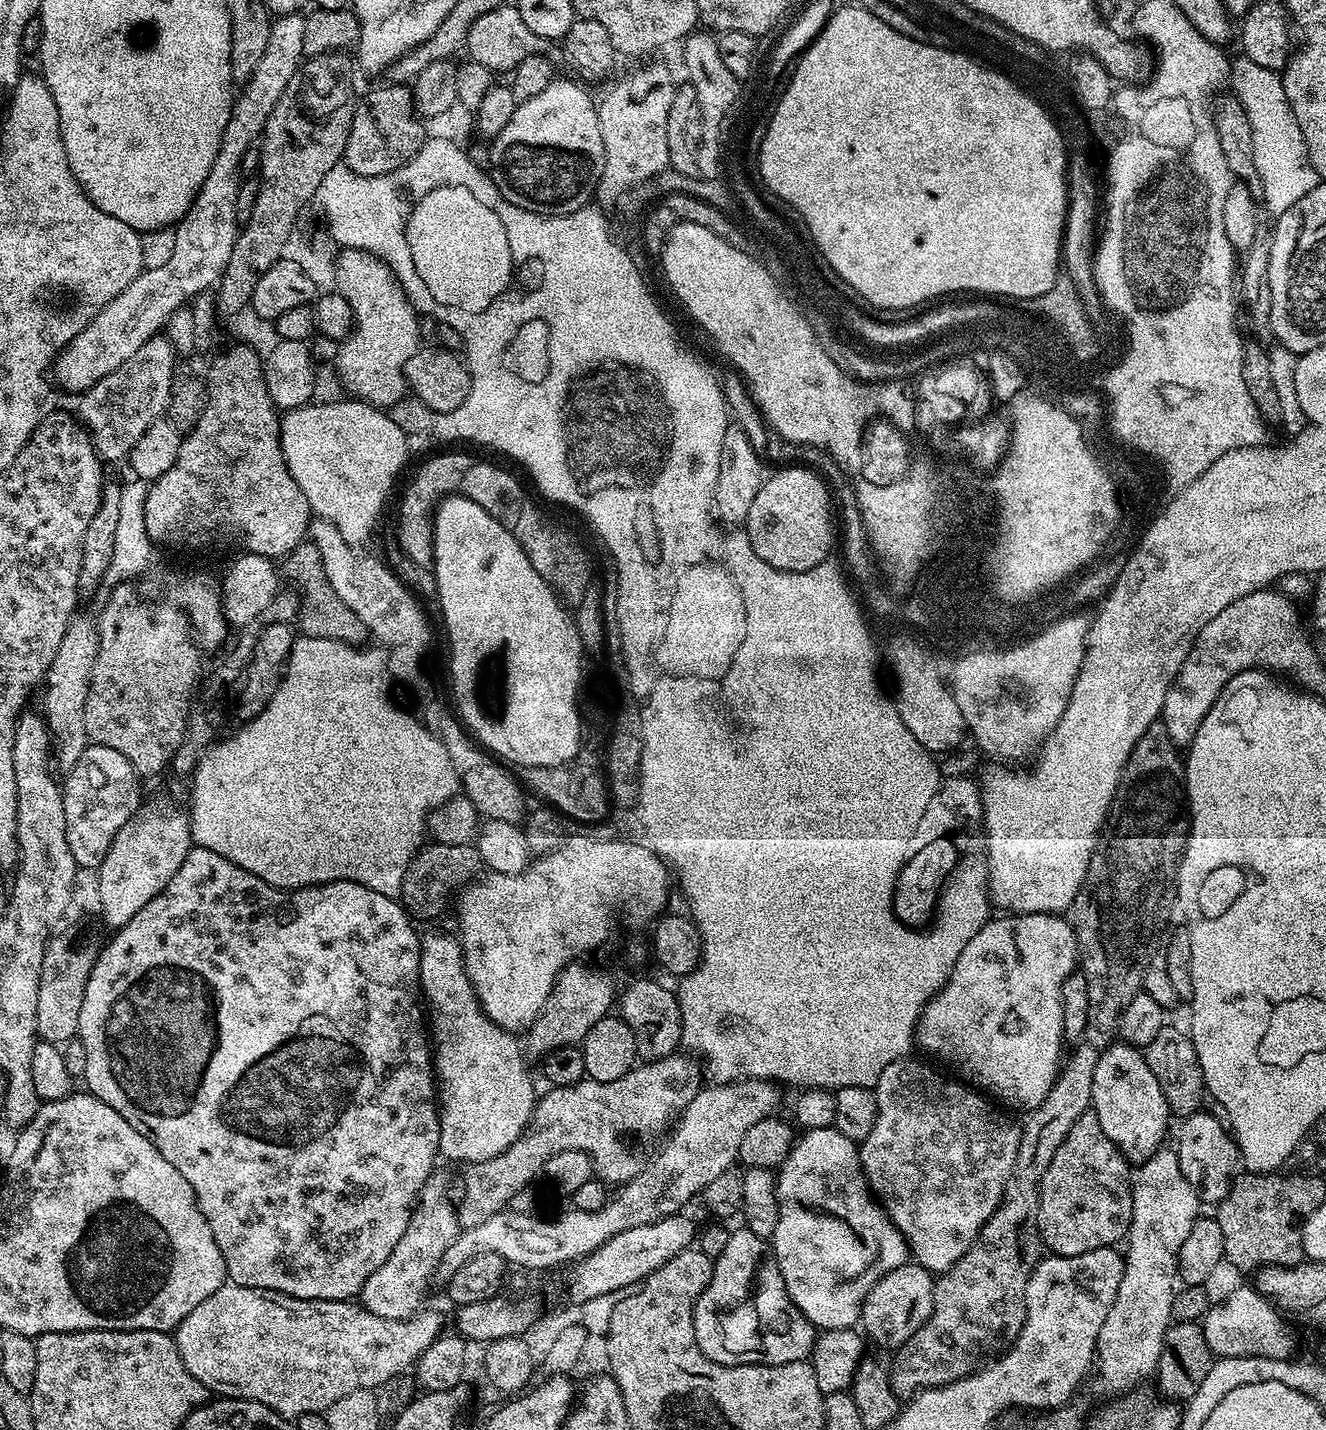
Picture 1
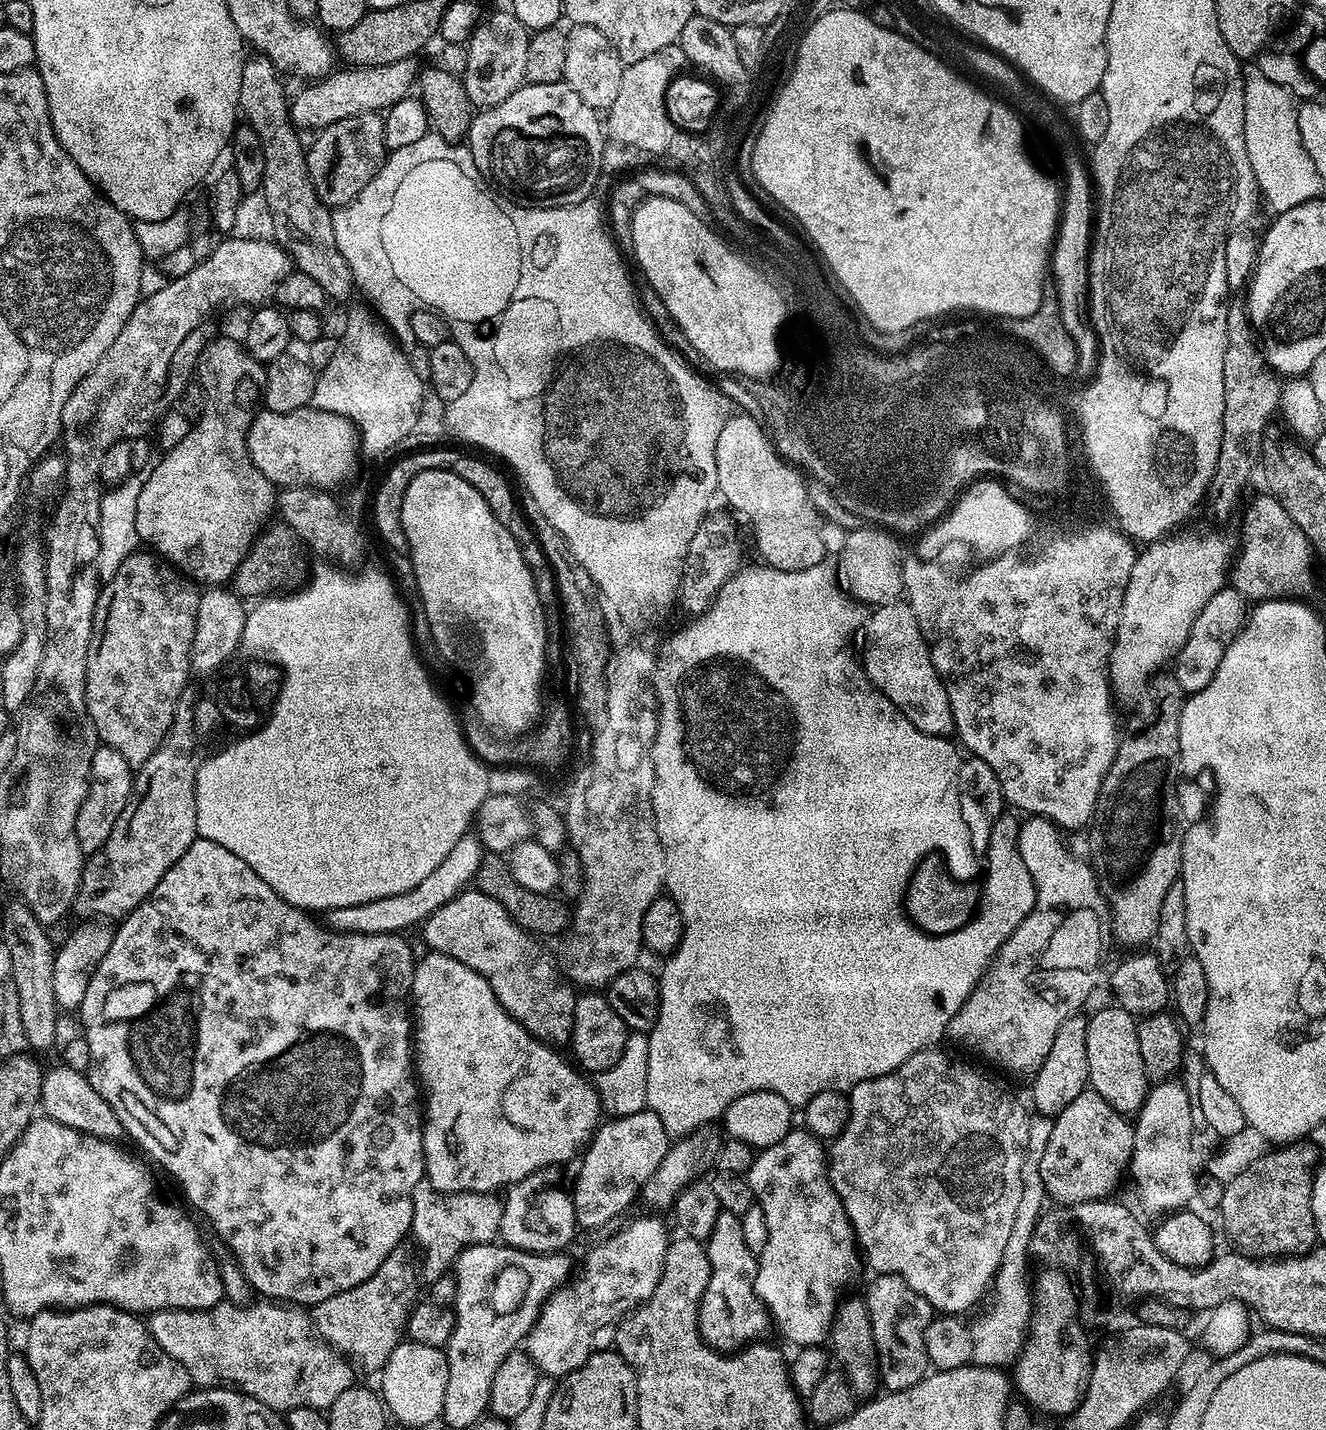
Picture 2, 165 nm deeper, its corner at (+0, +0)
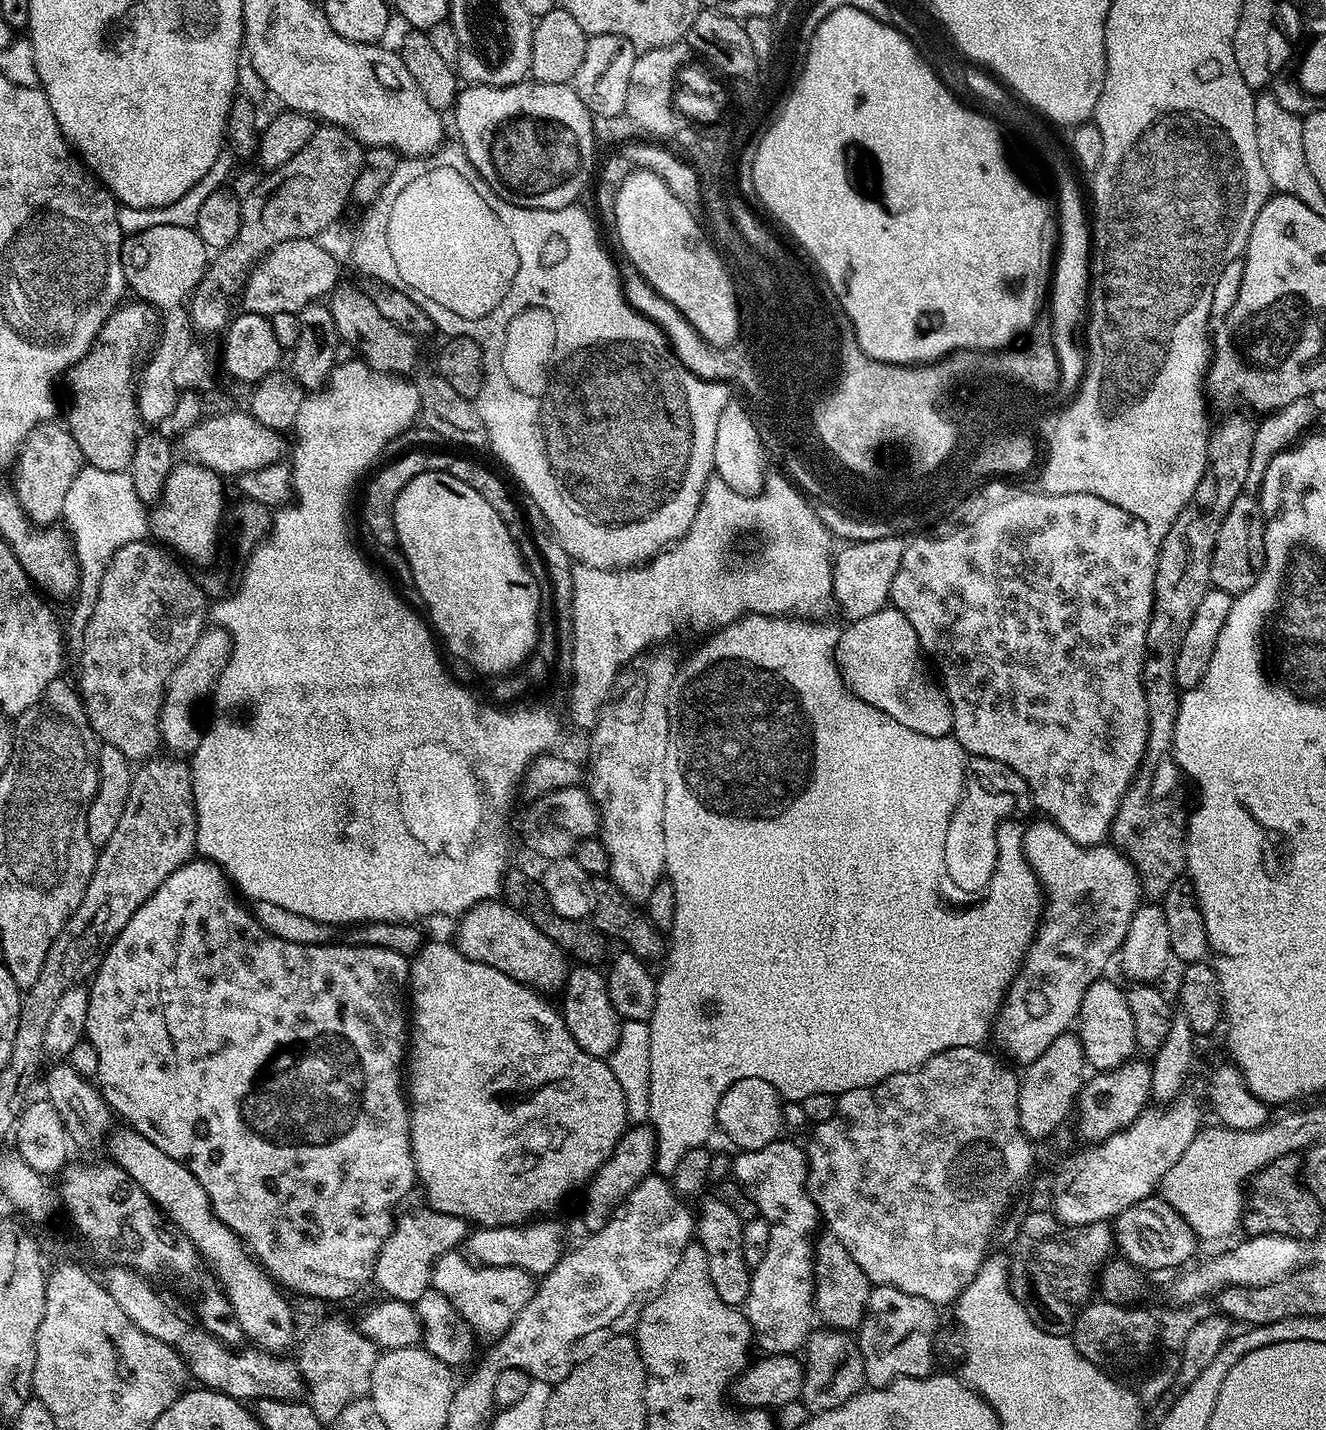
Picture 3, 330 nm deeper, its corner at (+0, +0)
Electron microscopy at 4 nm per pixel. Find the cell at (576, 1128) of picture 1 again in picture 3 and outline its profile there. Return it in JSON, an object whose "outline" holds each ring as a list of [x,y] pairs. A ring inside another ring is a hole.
{"outline":[[[419,1191],[409,1192],[400,1201],[394,1213],[392,1233],[376,1256],[376,1265],[372,1270],[374,1284],[384,1291],[383,1295],[389,1300],[415,1302],[430,1287],[432,1265],[438,1257],[459,1249],[469,1233],[468,1221],[434,1210]]]}

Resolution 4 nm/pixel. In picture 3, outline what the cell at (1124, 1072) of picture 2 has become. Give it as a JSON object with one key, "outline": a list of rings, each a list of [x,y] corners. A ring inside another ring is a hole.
{"outline":[[[1108,979],[1095,980],[1086,990],[1078,1017],[1078,1035],[1084,1047],[1084,1059],[1096,1070],[1117,1068],[1133,1059],[1137,1051],[1134,1018],[1130,1018],[1125,989]]]}

